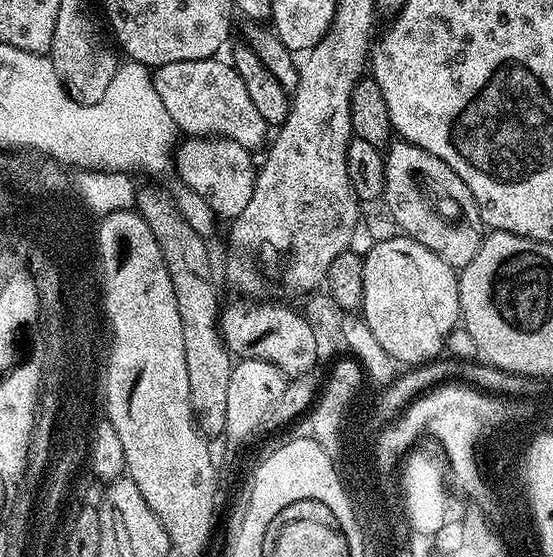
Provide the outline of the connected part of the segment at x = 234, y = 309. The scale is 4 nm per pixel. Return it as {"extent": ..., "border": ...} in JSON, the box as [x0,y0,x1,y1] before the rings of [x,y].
{"extent":[219,300,320,377],"border":[[[236,300],[233,304],[225,303],[219,318],[220,336],[224,339],[224,345],[236,358],[247,358],[249,360],[268,360],[278,370],[283,372],[285,377],[306,376],[313,371],[316,359],[320,356],[320,344],[316,341],[317,329],[312,321],[287,308],[284,304],[247,304],[244,300]]]}

